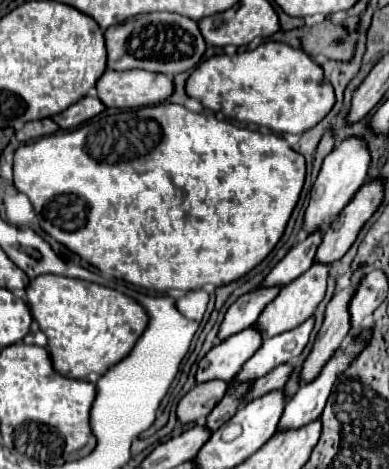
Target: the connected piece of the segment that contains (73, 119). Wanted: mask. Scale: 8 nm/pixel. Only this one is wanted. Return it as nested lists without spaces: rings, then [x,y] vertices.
[[[84,96],[80,102],[76,102],[74,106],[70,106],[70,108],[64,110],[62,114],[52,116],[52,120],[54,120],[62,130],[68,130],[68,128],[80,126],[80,124],[84,124],[86,120],[94,118],[94,116],[100,114],[104,108],[106,108],[106,106],[102,104],[100,98],[96,98],[96,96]]]

